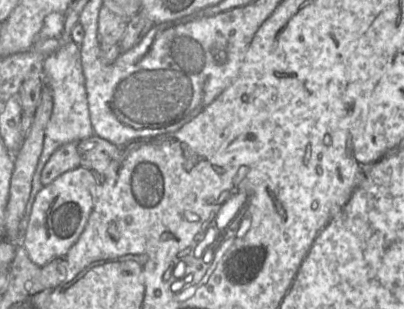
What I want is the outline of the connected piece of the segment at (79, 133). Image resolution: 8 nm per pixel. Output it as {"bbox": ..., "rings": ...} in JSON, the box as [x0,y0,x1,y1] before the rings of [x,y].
{"bbox":[18,41,94,246],"rings":[[[69,41],[64,46],[48,55],[44,60],[43,84],[51,89],[53,110],[45,129],[43,150],[32,179],[32,188],[26,205],[25,215],[19,223],[18,246],[22,246],[23,235],[28,223],[31,208],[37,193],[44,187],[41,184],[41,173],[52,154],[62,145],[73,141],[79,142],[91,137],[94,132],[89,115],[85,77],[83,74],[80,45]]]}

